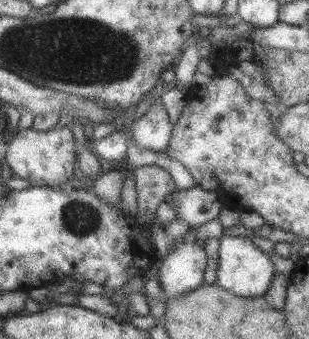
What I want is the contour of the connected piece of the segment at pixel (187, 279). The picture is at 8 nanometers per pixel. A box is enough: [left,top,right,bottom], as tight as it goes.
[156,239,206,300]

